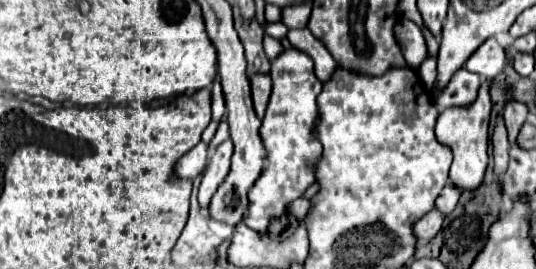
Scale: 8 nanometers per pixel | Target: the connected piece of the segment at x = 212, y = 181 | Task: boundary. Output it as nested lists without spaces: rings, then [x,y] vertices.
[[[230,140],[222,142],[222,144],[216,148],[216,152],[214,152],[214,156],[212,156],[206,172],[204,172],[202,184],[200,184],[198,202],[200,202],[202,206],[206,206],[206,204],[212,200],[212,194],[218,190],[220,182],[224,182],[224,178],[228,176],[232,150],[234,150],[234,148],[232,148],[232,142],[230,142]]]

